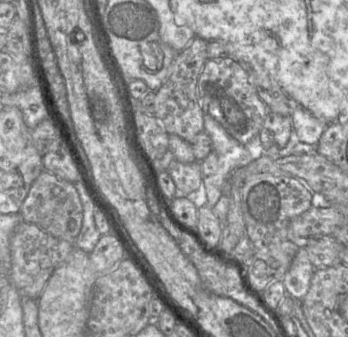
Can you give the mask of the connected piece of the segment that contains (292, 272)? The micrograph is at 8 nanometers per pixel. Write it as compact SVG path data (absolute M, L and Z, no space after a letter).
M299 248L292 260L290 268L281 280L287 294L293 299L301 301L310 288L314 272L315 267L309 260L307 250L305 248Z

